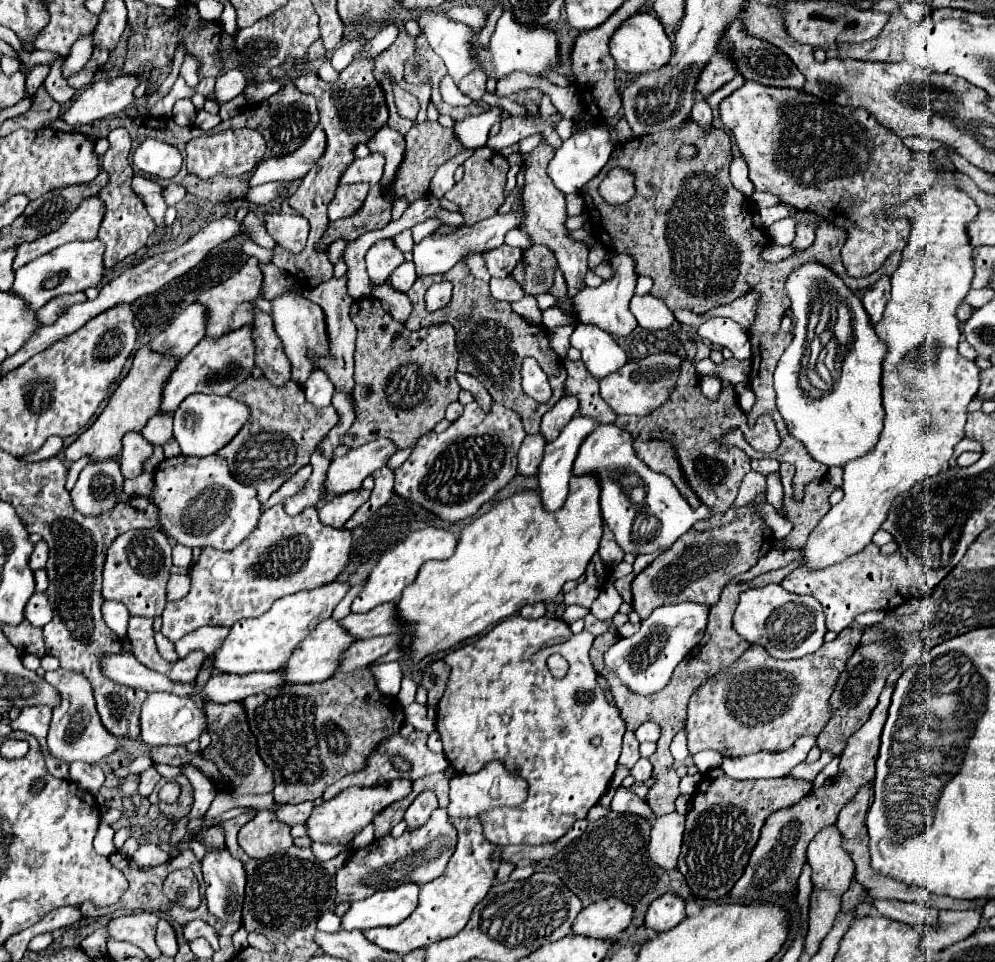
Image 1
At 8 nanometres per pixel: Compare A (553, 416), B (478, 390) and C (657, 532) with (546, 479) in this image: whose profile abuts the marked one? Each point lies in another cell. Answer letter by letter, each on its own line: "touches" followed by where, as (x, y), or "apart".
A: touches (562, 429)
B: apart
C: touches (579, 448)

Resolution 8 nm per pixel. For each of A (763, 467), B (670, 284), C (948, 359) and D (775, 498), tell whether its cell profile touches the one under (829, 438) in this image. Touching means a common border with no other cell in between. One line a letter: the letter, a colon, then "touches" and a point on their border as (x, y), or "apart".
A: apart
B: touches (782, 415)
C: touches (881, 397)
D: apart

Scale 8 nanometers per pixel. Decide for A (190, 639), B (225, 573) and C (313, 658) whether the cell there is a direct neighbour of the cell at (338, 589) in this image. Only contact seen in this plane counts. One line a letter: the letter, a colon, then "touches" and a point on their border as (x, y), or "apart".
A: touches (221, 641)
B: touches (280, 598)
C: touches (302, 639)

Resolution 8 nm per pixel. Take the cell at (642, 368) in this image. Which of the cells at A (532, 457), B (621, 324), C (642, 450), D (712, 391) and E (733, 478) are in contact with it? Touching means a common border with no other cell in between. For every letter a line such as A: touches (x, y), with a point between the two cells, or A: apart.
A: apart
B: apart
C: apart
D: apart
E: touches (659, 406)

